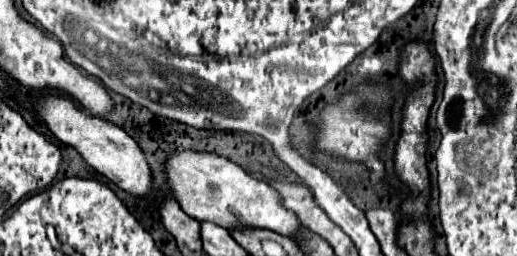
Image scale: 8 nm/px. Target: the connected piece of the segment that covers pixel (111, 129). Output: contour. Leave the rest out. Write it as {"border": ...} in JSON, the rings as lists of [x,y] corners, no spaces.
{"border":[[[47,97],[41,99],[37,103],[37,113],[41,115],[41,119],[49,125],[49,129],[53,131],[53,135],[75,147],[81,157],[101,175],[105,175],[109,181],[113,181],[119,189],[135,195],[135,197],[145,197],[147,191],[153,185],[153,177],[151,177],[151,169],[149,163],[143,155],[143,151],[139,149],[139,145],[117,125],[93,117],[91,113],[85,113],[85,109],[81,109],[75,101],[71,101],[69,97]]]}

